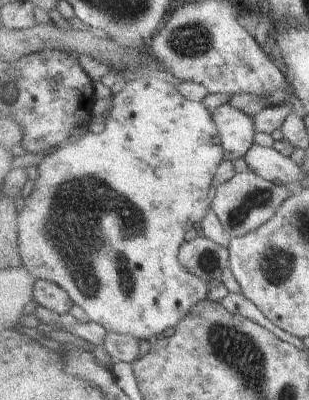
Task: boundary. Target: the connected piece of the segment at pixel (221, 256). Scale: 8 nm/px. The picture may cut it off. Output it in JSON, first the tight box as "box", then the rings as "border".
{"box":[180,237,231,282],"border":[[[196,237],[183,244],[180,263],[200,279],[211,282],[220,280],[224,271],[231,267],[231,252],[208,237]]]}

